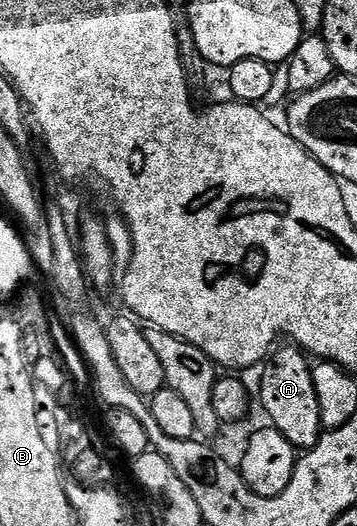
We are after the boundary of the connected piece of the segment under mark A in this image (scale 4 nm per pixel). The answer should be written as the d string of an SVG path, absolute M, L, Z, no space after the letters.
M281 345L270 354L261 375L261 403L269 414L268 422L298 452L312 451L321 440L323 428L319 417L319 397L315 397L313 369L306 352L296 345Z

